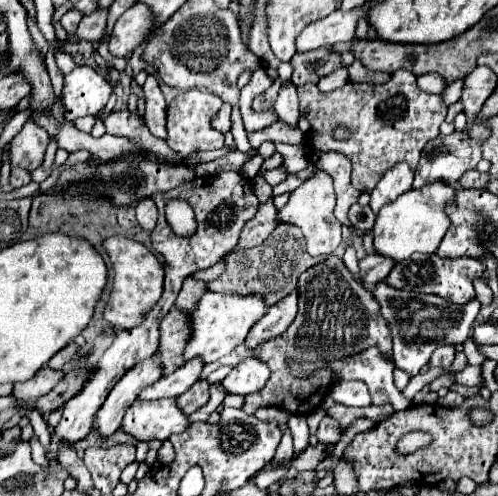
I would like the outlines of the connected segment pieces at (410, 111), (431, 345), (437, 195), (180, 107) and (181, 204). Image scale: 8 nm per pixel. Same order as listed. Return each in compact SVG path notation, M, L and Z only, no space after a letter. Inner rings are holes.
M402 69L392 75L392 79L384 85L370 85L370 83L354 83L348 81L342 89L334 89L330 93L318 91L314 83L306 83L298 87L298 99L300 99L300 115L306 115L310 123L308 141L314 151L340 151L346 155L352 163L352 185L360 189L362 193L370 193L374 185L378 183L378 177L386 173L390 167L394 167L400 161L406 161L412 169L416 169L420 153L428 141L432 141L438 135L438 127L446 117L446 105L442 103L440 95L426 95L416 85L416 75ZM336 125L346 125L350 129L348 141L336 141L332 139L332 131Z
M380 283L374 289L374 297L378 297L378 303L382 307L382 317L390 323L392 329L394 363L410 377L418 375L420 369L428 365L432 351L442 343L446 345L464 343L470 337L470 331L474 329L474 319L480 309L478 299L458 307L456 303L450 303L434 295L406 295L406 291L394 291L392 287L386 287L386 283Z
M432 183L430 187L422 187L422 191L408 191L396 201L386 203L386 207L380 209L372 227L374 253L390 257L394 261L404 261L412 253L436 253L448 227L448 215L444 213L444 205L450 199L454 199L452 187L444 183Z
M190 89L180 93L170 105L168 105L168 119L166 119L166 129L168 129L168 147L176 151L180 157L188 157L194 149L220 149L224 145L224 135L218 135L210 127L210 119L218 113L222 105L222 99L214 93ZM200 99L200 101L198 101Z
M172 199L166 203L166 221L178 237L192 237L196 231L194 211L184 199Z

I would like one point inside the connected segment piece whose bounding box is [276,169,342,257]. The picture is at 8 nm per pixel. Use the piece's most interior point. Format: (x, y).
(310, 207)

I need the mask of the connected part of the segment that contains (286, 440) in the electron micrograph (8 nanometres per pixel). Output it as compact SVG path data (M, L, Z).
M287 428L283 432L282 439L277 447L274 459L268 465L265 465L260 472L270 471L282 465L284 461L291 460L293 457L294 447L293 447L293 438L290 432L290 429Z

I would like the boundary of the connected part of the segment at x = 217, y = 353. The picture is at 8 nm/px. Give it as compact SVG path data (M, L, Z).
M204 293L194 309L188 311L190 317L190 339L184 349L184 359L200 357L204 363L212 363L224 355L228 355L236 345L240 345L250 331L250 327L268 311L264 299L260 295L220 295L220 293Z

